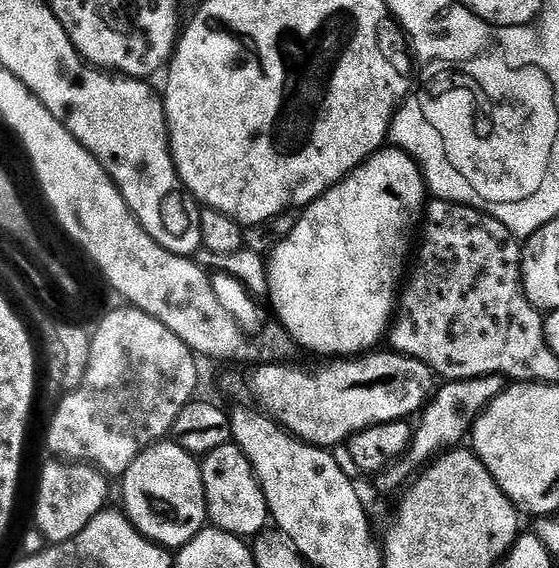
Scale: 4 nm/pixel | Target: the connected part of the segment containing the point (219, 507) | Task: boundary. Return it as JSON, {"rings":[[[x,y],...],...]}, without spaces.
{"rings":[[[234,442],[220,444],[199,461],[204,487],[204,506],[211,527],[221,528],[226,534],[241,538],[255,538],[269,523],[269,501],[262,494],[252,464]]]}

